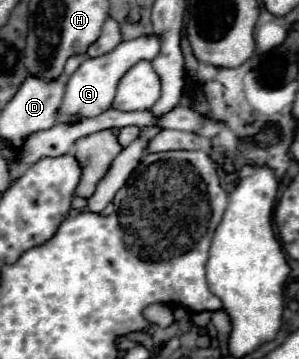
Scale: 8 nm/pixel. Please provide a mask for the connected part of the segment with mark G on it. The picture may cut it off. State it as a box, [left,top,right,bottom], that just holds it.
[58,35,160,117]

